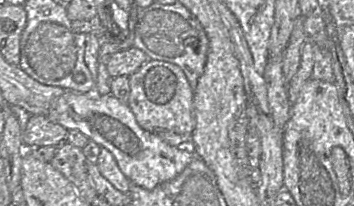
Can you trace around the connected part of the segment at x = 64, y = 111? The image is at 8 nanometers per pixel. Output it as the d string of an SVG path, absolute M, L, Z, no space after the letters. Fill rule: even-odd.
M66 90L52 103L45 116L67 130L80 131L89 140L107 149L126 178L147 190L174 179L195 157L191 142L185 147L169 145L157 135L141 128L128 104L123 104L111 94L100 96Z

